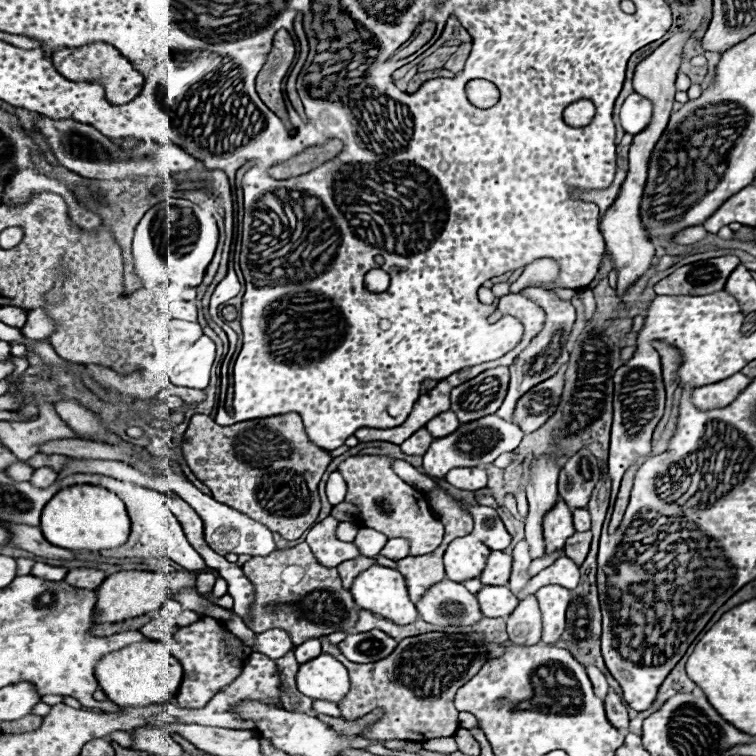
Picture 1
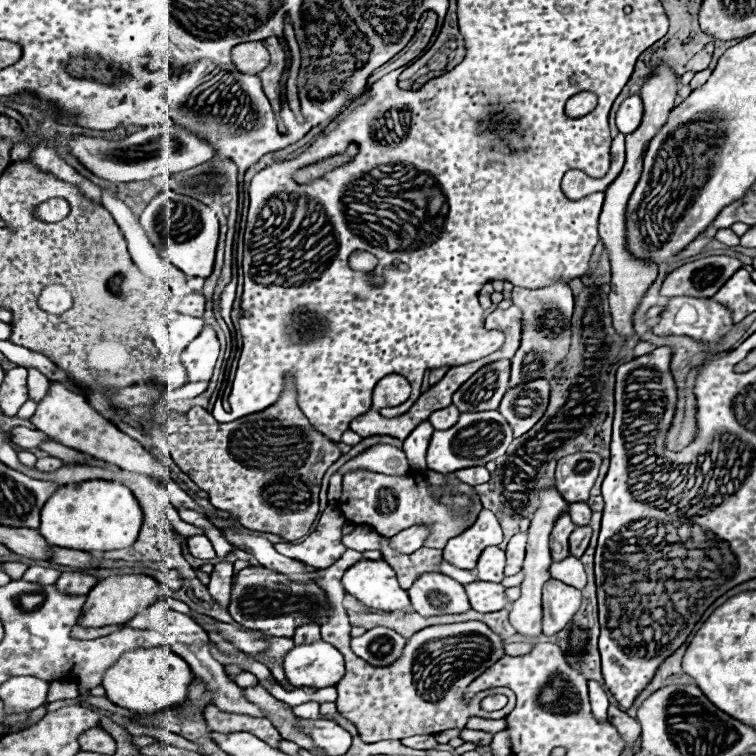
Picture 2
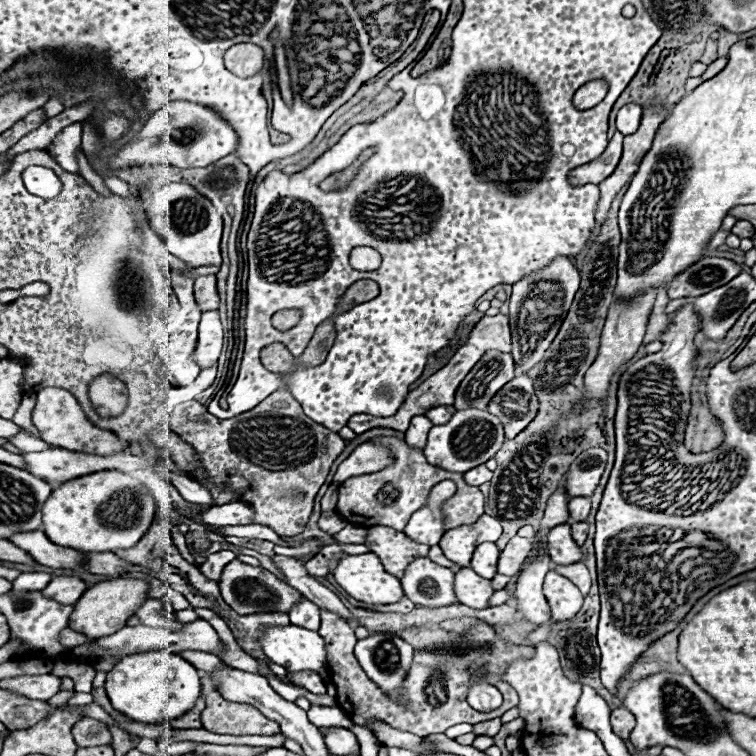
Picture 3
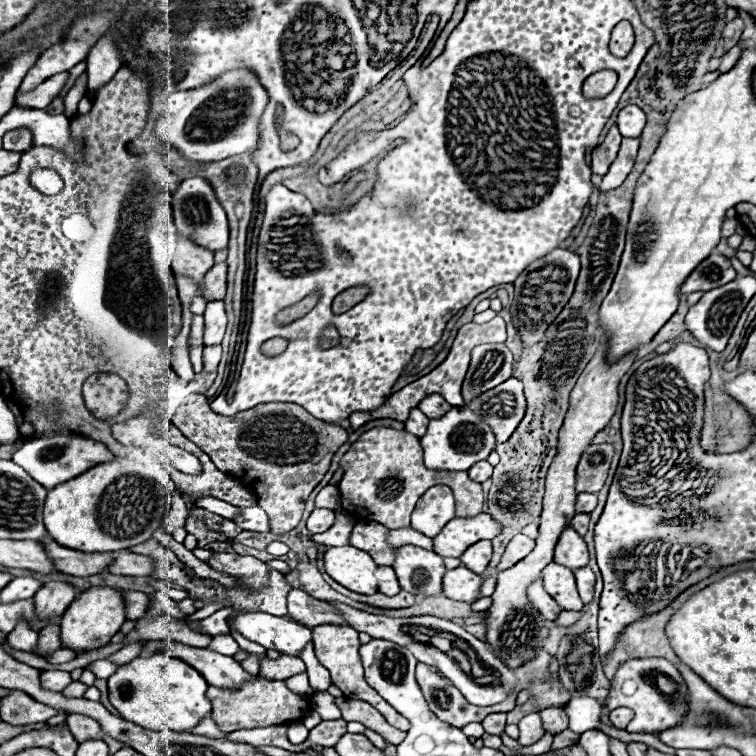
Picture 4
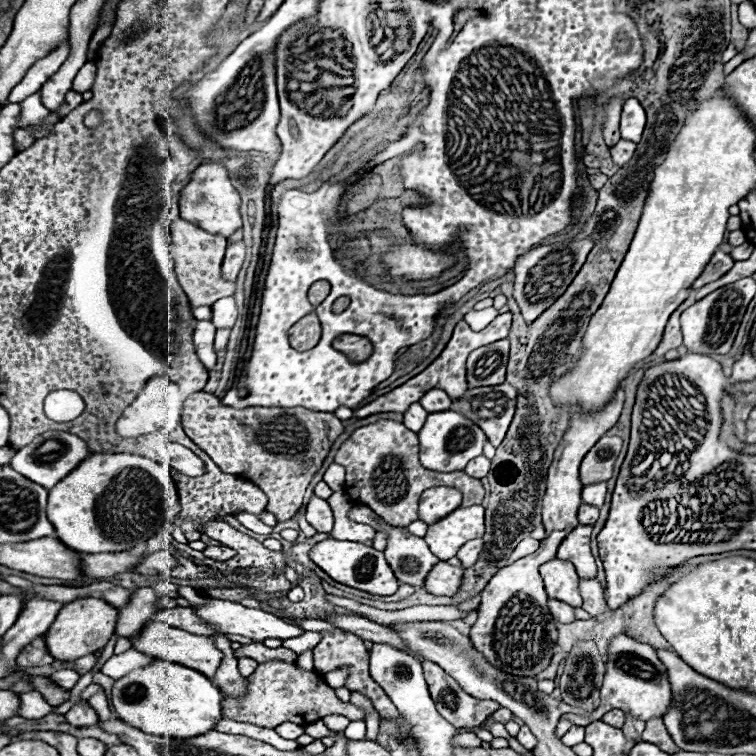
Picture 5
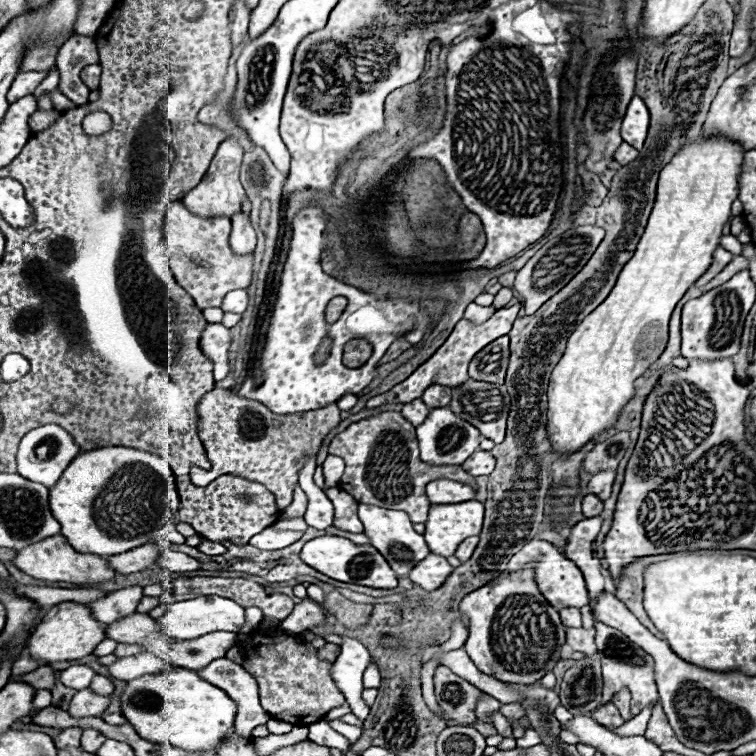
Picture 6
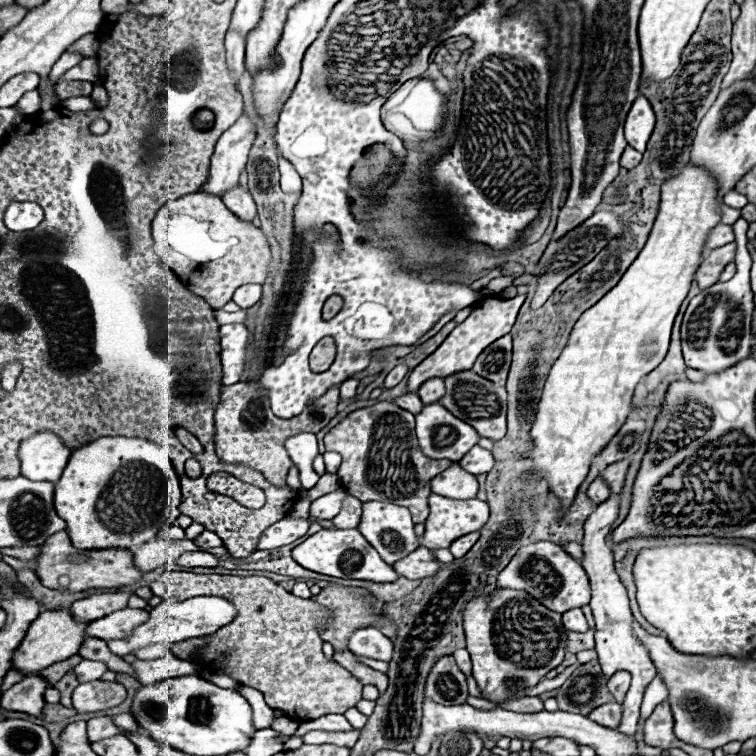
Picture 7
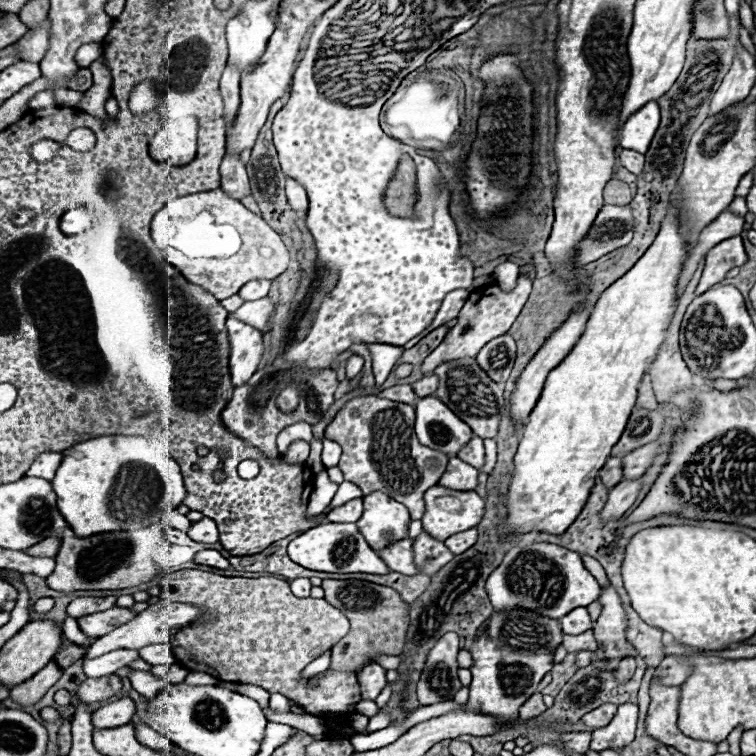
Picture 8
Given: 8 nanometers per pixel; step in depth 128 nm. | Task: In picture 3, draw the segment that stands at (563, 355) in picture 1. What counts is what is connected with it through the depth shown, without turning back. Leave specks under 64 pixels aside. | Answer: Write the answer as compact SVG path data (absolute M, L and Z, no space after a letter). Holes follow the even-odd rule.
M558 256L548 266L534 270L532 274L526 274L520 282L512 284L508 318L512 330L512 356L516 362L518 376L536 366L544 358L544 352L550 348L550 342L554 340L564 316L568 314L568 308L572 304L578 286L580 286L580 272L576 270L574 262L564 256Z

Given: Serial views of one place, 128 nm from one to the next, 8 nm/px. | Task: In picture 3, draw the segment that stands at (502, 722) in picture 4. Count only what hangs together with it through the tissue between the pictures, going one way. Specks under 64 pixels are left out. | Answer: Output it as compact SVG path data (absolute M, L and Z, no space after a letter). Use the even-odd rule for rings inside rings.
M494 718L494 720L488 720L488 722L480 722L480 724L474 724L474 734L486 734L486 736L496 736L500 732L500 718Z

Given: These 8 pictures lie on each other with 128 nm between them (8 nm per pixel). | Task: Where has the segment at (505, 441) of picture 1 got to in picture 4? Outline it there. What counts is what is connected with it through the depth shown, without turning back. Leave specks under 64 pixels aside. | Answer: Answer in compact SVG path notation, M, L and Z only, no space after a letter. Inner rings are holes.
M452 408L444 418L432 418L428 424L426 434L420 438L424 448L424 464L432 470L448 470L448 472L464 472L472 464L486 460L488 454L494 450L496 440L480 414L462 408Z

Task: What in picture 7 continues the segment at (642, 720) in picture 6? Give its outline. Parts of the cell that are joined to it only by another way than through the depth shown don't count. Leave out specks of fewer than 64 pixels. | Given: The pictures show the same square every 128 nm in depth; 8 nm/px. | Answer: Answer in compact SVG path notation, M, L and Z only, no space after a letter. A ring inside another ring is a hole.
M660 676L654 678L652 684L648 684L646 692L644 692L644 700L642 700L642 718L648 718L654 710L654 706L660 704L660 700L666 700L668 694L666 694L666 684Z

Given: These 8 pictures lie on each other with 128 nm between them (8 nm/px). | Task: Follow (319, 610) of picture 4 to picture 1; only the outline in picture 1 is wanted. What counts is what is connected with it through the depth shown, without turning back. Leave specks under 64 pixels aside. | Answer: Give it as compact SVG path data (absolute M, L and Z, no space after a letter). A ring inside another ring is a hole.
M308 638L306 642L302 642L300 646L294 648L296 660L298 660L300 664L302 664L302 662L308 662L308 660L312 660L312 658L316 658L320 652L322 652L320 638Z

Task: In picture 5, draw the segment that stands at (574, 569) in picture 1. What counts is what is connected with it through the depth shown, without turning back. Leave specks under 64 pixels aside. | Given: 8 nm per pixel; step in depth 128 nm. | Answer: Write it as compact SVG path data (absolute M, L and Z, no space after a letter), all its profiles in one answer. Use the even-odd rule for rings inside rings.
M580 580L580 592L584 598L584 610L592 614L592 618L600 618L604 612L608 612L606 604L606 592L600 586L598 580Z

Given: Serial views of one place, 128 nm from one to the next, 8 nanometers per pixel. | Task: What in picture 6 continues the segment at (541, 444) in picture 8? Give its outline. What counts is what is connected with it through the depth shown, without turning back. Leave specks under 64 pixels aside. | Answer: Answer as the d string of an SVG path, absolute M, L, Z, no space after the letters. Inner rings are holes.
M724 138L696 140L686 144L668 162L658 180L658 194L648 218L646 230L638 242L634 256L622 268L612 294L596 308L584 322L576 326L570 334L566 352L550 374L548 382L548 440L552 442L552 452L574 452L588 444L592 438L610 430L622 408L634 396L634 382L660 358L668 342L668 322L678 300L686 290L708 270L712 254L720 244L722 226L730 218L730 206L738 198L738 176L742 172L744 150Z

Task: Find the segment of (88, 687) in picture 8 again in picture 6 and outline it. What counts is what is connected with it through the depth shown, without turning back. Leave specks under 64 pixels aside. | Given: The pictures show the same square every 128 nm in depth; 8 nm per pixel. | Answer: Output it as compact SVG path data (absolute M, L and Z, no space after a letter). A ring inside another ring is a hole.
M90 688L78 690L76 696L70 702L70 714L76 718L86 718L86 716L100 716L108 706L110 706L112 696L100 696L92 692Z

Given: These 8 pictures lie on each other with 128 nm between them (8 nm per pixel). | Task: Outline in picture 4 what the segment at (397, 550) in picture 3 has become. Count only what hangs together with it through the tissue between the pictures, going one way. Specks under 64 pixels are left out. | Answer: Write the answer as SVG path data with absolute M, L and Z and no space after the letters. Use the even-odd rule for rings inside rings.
M360 522L352 528L348 542L360 550L366 550L378 564L392 566L396 548L386 544L386 528L378 522Z

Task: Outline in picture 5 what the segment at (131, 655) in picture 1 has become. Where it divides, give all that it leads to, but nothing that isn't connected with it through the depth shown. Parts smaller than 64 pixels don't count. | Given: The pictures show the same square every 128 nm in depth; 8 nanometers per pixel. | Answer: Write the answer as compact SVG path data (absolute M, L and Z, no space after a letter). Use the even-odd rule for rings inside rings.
M160 658L152 660L146 668L132 670L124 678L116 680L112 702L122 722L152 736L196 738L214 730L216 722L224 718L222 694L204 674Z

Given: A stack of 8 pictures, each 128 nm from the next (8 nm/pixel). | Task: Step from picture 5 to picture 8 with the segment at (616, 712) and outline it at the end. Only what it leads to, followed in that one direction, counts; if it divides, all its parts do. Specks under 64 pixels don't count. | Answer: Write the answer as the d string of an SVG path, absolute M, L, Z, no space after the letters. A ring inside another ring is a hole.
M602 704L602 706L598 706L596 710L584 714L584 716L582 716L582 722L584 722L586 726L592 726L592 728L606 726L606 724L612 720L614 714L616 714L616 704Z

